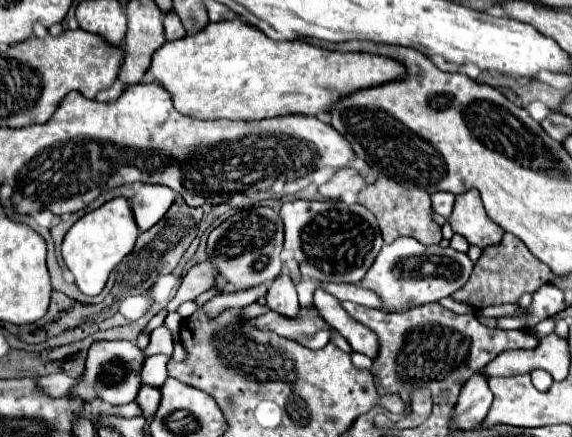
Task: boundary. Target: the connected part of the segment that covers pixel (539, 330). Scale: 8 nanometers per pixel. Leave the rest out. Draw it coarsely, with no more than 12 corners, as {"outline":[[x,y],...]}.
{"outline":[[553,319],[537,323],[531,331],[537,339],[553,333]]}

